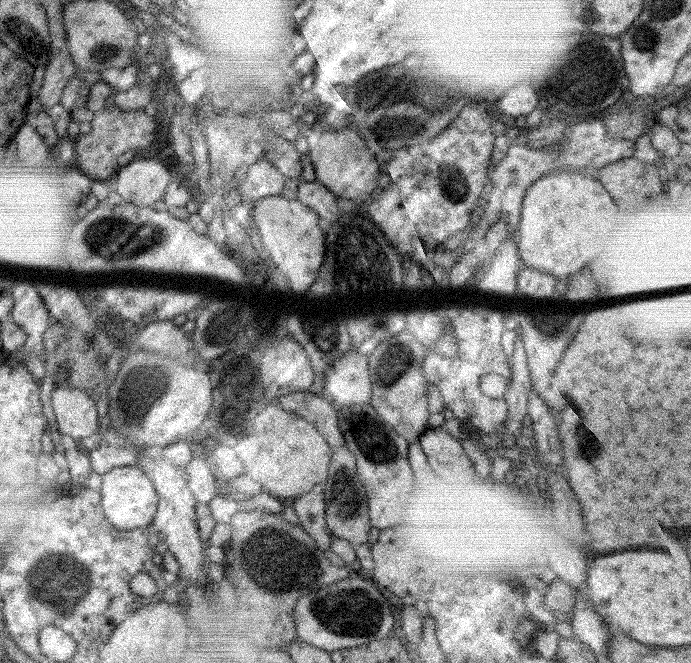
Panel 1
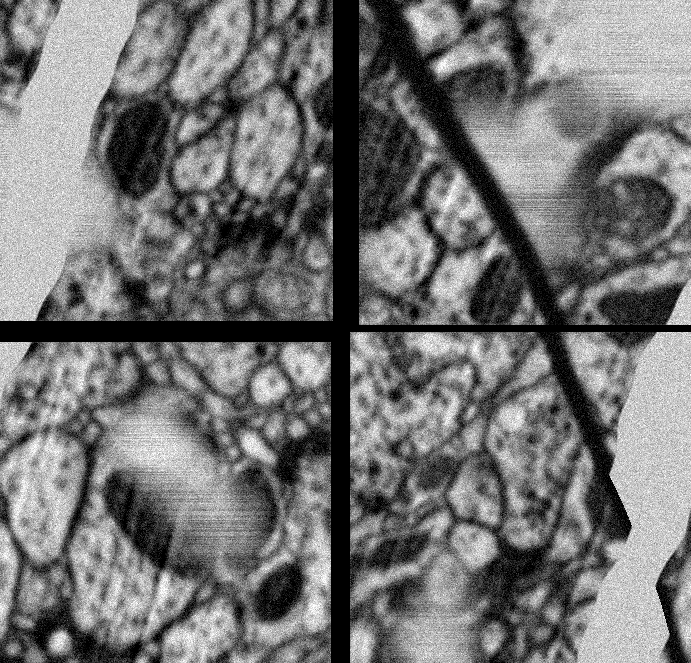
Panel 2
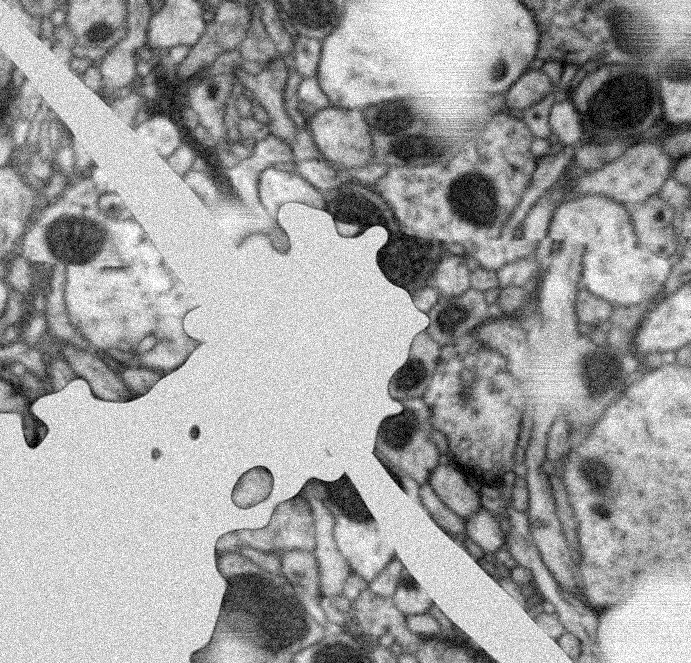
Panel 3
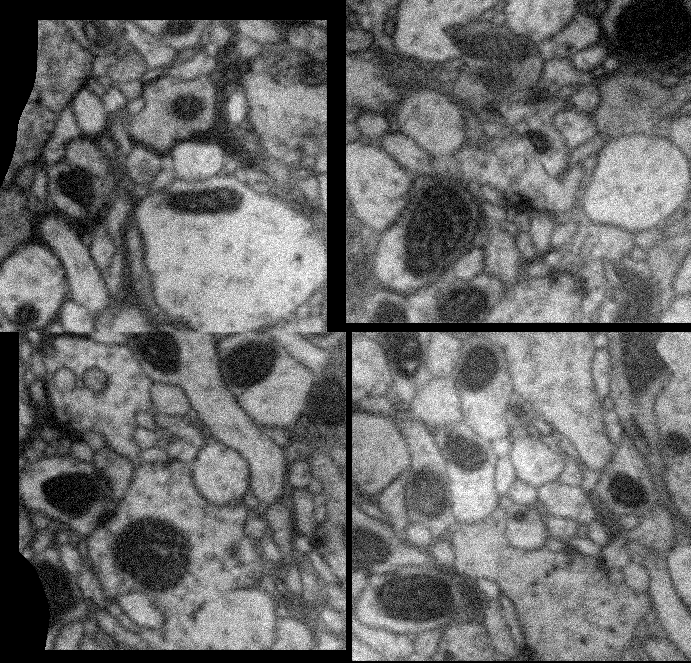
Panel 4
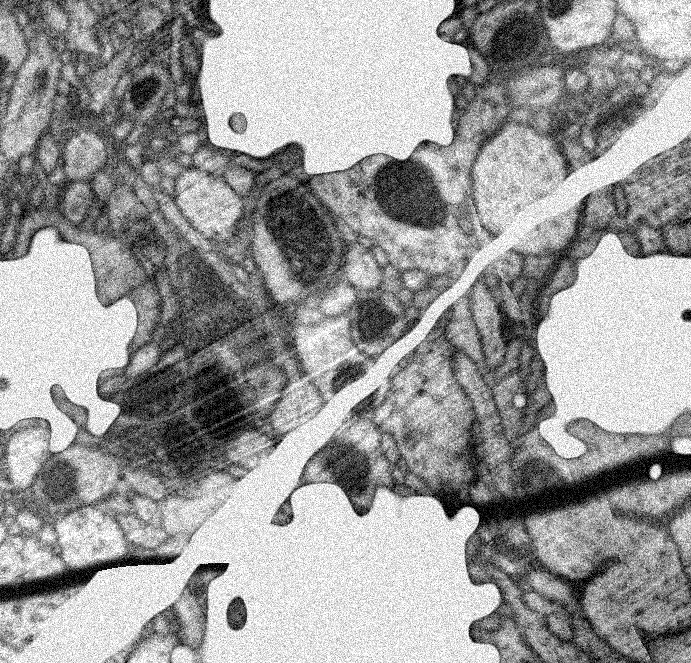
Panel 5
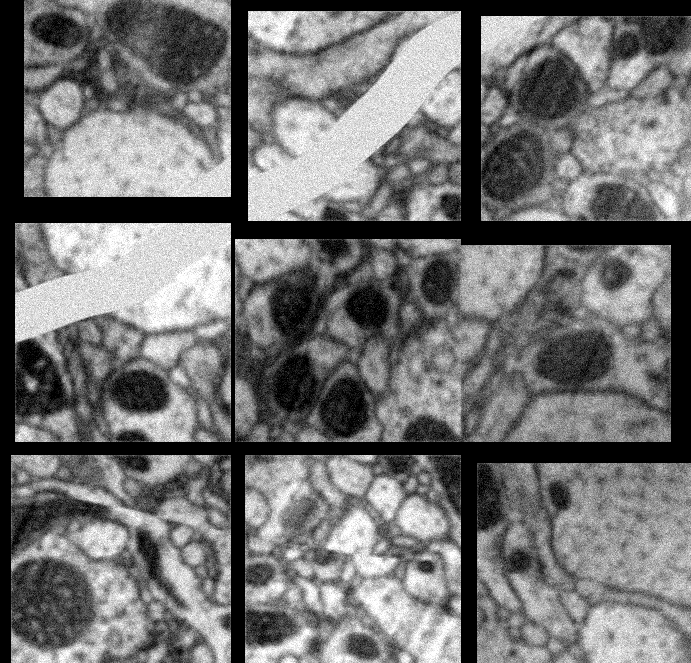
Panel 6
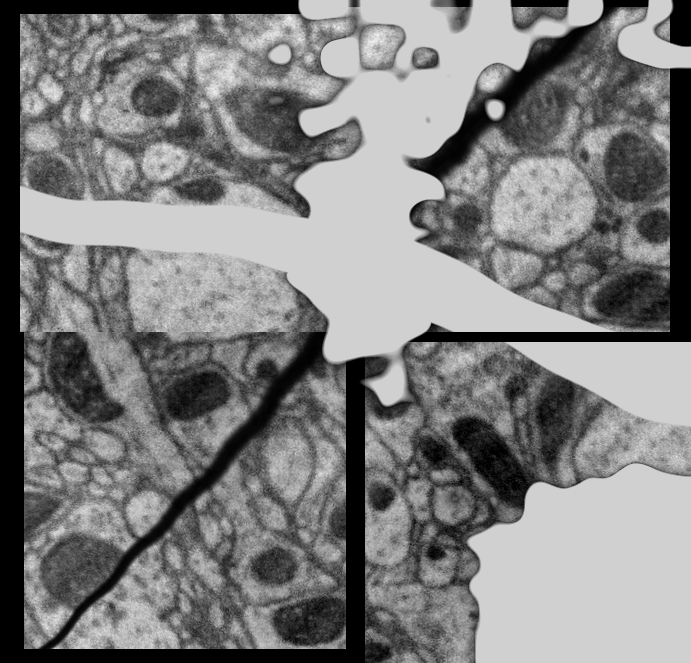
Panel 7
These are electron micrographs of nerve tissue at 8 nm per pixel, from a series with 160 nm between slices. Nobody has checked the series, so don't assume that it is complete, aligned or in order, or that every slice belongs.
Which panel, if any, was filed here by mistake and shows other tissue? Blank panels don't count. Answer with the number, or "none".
2

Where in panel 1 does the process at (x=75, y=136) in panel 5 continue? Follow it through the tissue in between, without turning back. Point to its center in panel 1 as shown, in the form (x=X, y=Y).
(x=143, y=182)

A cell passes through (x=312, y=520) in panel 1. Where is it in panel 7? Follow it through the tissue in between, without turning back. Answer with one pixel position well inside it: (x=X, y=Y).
(x=329, y=459)

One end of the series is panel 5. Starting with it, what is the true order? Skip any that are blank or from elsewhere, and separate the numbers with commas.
5, 3, 1, 4, 7, 6

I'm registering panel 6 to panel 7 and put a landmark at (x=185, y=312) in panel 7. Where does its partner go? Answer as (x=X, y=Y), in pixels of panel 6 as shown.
(x=88, y=238)

